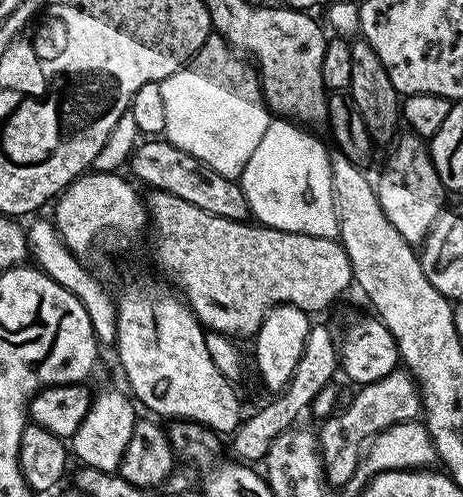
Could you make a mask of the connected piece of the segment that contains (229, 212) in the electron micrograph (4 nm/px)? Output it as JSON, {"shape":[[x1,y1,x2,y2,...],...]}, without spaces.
{"shape":[[146,139,134,150,134,156,128,162,129,168,134,168,134,173,150,185,151,190,159,189,165,193,176,195,204,211,217,217,232,219,233,221,246,221,251,216,246,197,242,193,242,186,237,180,221,177,212,167,200,163,192,155,180,151,171,141,165,139]]}

